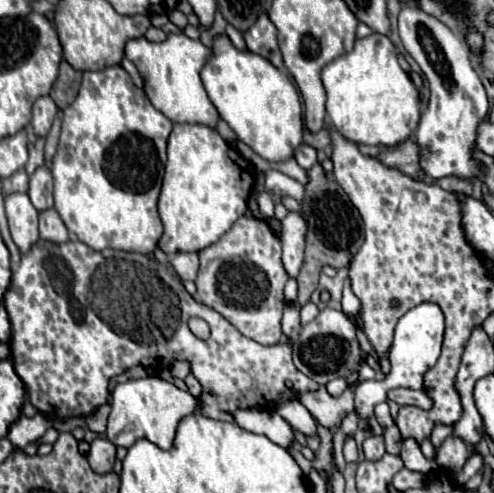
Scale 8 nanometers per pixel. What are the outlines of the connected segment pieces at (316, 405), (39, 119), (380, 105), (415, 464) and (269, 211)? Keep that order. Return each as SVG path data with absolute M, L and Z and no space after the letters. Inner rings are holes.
M326 390L300 394L300 402L308 408L308 412L316 418L316 422L328 428L332 434L340 430L340 424L346 414L354 410L352 390L346 390L342 396L332 398Z
M42 96L34 102L34 106L32 106L32 128L34 128L36 136L42 138L50 132L52 122L56 118L56 112L58 112L58 108L50 96Z
M370 34L356 40L354 50L322 68L322 82L328 94L326 112L338 134L366 146L400 146L416 132L420 122L420 92L398 64L390 38Z
M404 440L402 442L402 450L400 450L400 456L404 460L404 466L408 470L414 470L414 472L422 472L426 476L432 476L436 470L438 470L438 464L434 460L426 460L420 452L420 448L416 446L414 440Z
M260 192L258 206L260 206L260 210L262 210L264 216L272 216L274 214L274 202L272 202L272 198L270 198L268 192Z

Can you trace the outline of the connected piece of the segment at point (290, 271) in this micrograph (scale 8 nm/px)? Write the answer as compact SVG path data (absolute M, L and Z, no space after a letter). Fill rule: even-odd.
M288 212L282 220L282 264L290 278L298 276L298 270L304 260L304 234L306 224L298 212Z

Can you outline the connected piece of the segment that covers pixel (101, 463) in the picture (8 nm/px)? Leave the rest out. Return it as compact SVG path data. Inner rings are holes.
M96 438L90 444L90 452L88 452L88 460L94 472L98 474L108 474L114 468L116 462L116 446L110 440L104 438Z

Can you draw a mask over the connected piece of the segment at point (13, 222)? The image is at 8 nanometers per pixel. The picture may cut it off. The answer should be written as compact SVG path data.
M28 194L6 196L6 216L14 244L26 254L38 242L38 212L32 206Z

